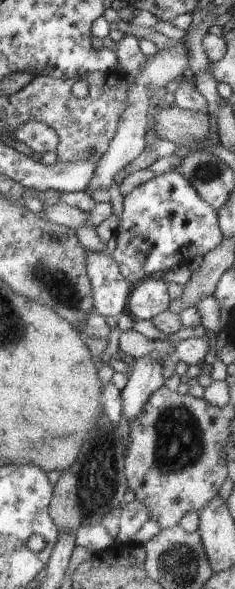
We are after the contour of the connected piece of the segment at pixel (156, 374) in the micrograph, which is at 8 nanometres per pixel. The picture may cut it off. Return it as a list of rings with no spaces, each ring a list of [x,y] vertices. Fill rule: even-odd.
[[[151,354],[144,355],[134,361],[128,382],[120,391],[122,415],[127,417],[129,423],[132,419],[139,417],[151,394],[164,385],[165,377],[162,368],[165,363],[167,362],[155,359]]]

